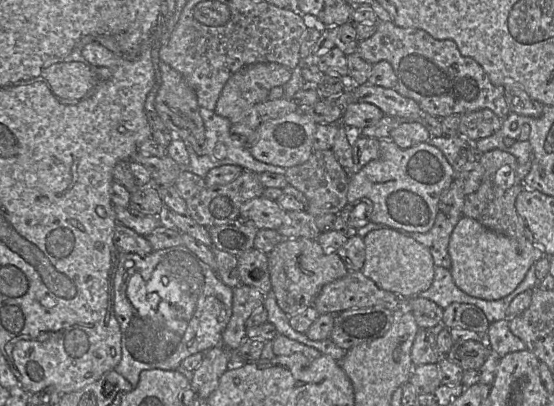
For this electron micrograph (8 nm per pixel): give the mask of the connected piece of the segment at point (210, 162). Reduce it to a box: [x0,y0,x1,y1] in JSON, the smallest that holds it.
[185,107,287,178]

